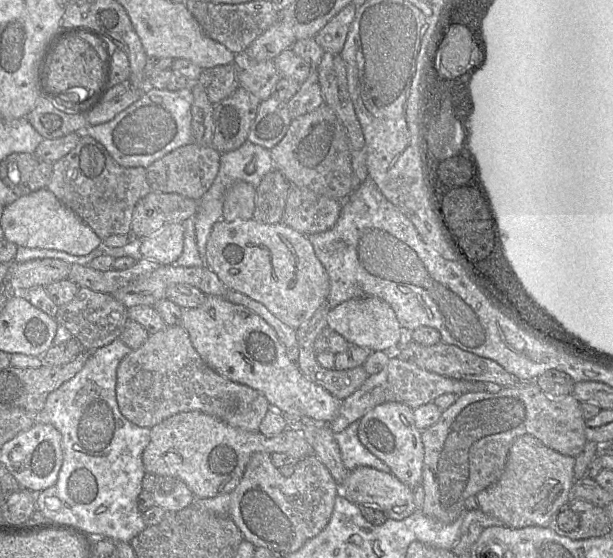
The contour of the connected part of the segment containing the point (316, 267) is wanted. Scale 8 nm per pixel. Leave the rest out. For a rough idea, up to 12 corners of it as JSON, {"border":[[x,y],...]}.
{"border":[[218,221],[205,266],[297,330],[328,301],[309,238]]}

